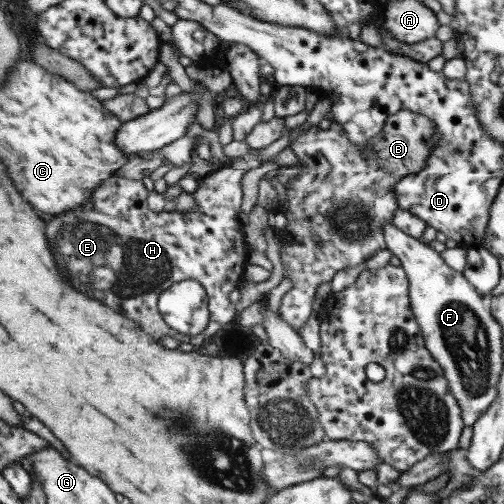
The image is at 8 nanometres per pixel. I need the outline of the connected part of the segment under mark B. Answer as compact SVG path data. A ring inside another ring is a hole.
M401 110L389 116L375 139L361 149L357 149L348 140L344 129L336 123L331 123L325 131L317 125L310 126L307 130L299 132L295 141L289 145L297 158L295 165L301 167L301 174L297 174L293 182L284 185L287 200L281 202L277 208L288 221L285 229L277 232L279 237L285 237L287 240L280 242L283 276L290 278L293 284L282 297L278 311L295 330L301 330L305 326L311 312L311 302L321 283L329 283L334 273L365 262L377 250L386 248L381 227L389 223L394 209L397 208L393 185L397 179L417 172L425 165L425 159L432 148L430 136L433 133L435 126L425 116Z

